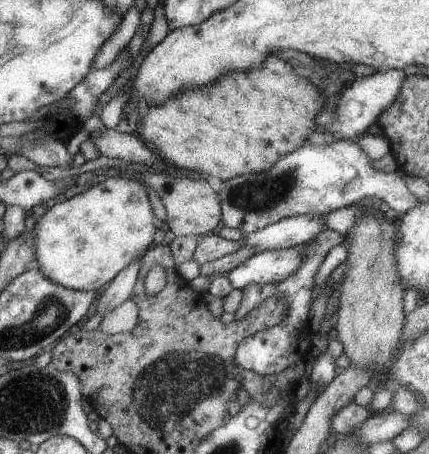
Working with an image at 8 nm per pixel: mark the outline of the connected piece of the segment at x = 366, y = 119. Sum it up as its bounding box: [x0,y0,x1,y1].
[326,69,405,139]

